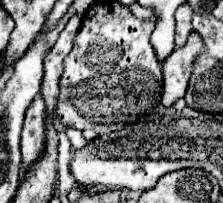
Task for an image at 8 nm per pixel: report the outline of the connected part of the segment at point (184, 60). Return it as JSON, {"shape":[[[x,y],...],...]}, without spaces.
{"shape":[[[192,32],[186,46],[176,48],[162,64],[162,104],[164,106],[174,106],[176,100],[184,98],[192,74],[194,58],[202,52],[202,48],[204,44],[200,44],[200,36]]]}

